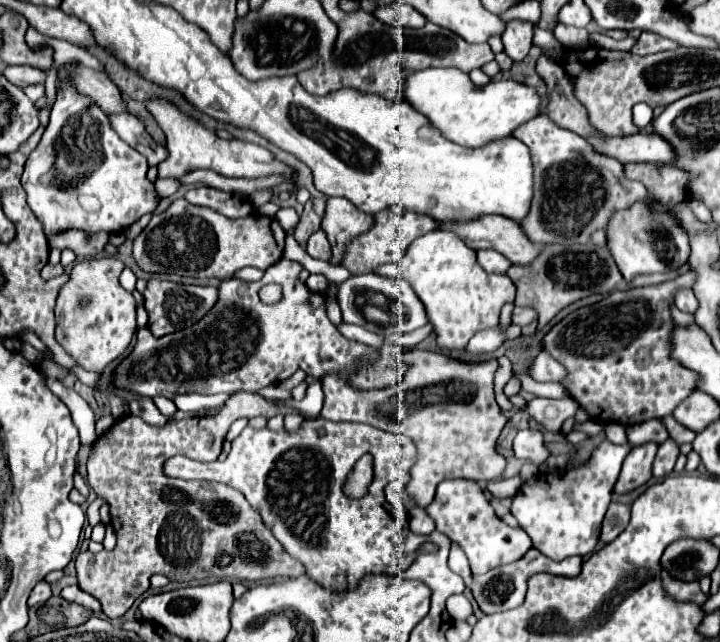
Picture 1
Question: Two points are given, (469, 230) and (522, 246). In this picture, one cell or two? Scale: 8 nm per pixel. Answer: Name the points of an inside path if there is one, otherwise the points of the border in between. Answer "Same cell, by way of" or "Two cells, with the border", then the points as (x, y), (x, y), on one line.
Same cell, by way of (496, 230)

